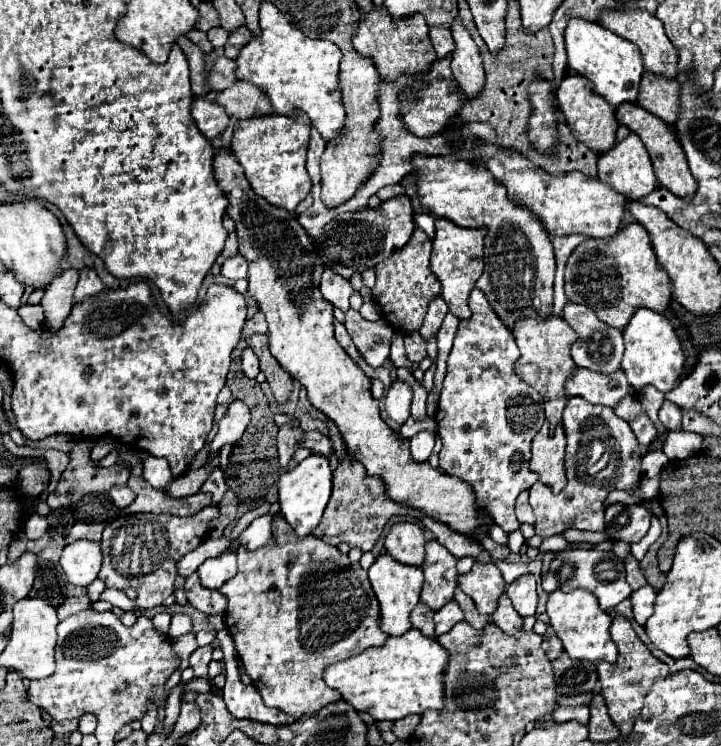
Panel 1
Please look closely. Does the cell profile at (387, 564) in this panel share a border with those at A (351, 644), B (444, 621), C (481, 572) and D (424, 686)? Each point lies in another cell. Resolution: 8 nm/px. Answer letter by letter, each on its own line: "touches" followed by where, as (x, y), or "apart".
A: touches (378, 604)
B: apart
C: apart
D: touches (400, 635)

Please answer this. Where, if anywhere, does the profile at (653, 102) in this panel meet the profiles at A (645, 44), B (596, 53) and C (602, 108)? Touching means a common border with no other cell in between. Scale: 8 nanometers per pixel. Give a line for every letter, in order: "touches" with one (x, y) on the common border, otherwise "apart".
A: touches (662, 73)
B: touches (638, 86)
C: apart

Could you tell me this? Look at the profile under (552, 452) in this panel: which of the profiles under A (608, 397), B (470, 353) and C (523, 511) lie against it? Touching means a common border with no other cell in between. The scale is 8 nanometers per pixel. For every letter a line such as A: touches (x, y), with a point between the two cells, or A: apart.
A: apart
B: touches (530, 453)
C: apart

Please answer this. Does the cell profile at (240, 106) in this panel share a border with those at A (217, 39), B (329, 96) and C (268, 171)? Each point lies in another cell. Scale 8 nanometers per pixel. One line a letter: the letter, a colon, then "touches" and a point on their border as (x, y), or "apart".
A: apart
B: touches (260, 90)
C: touches (256, 115)

